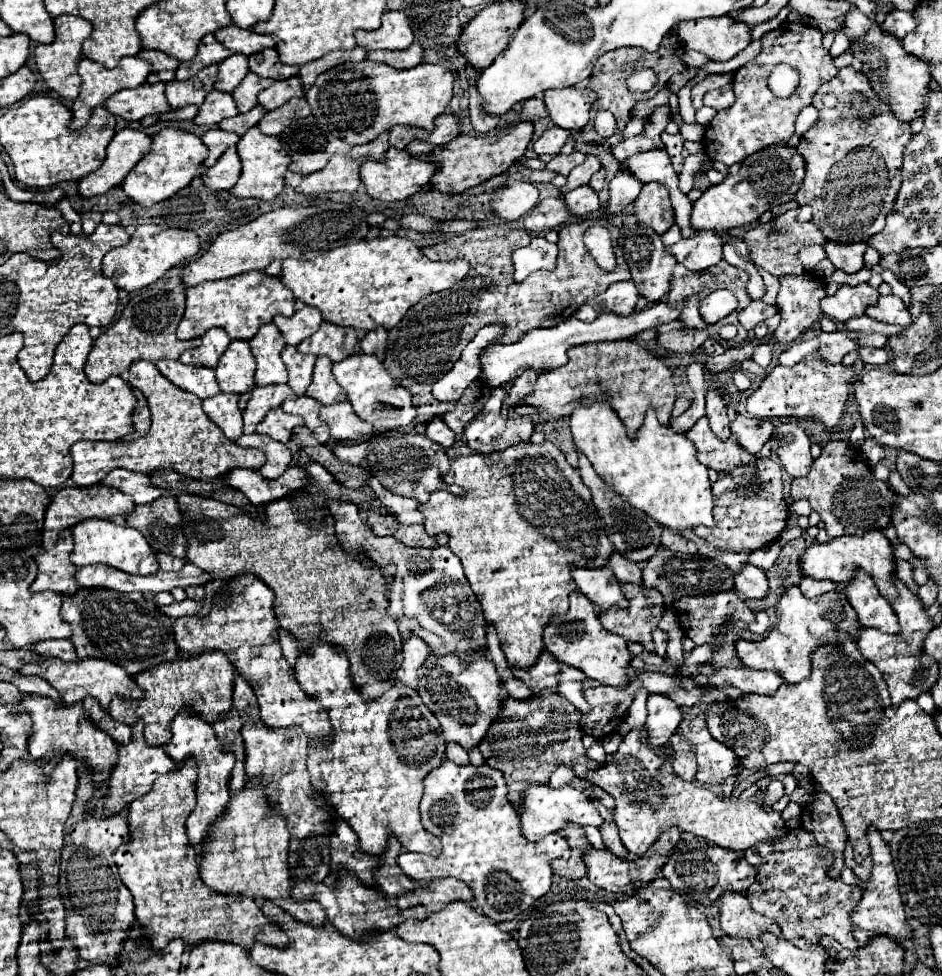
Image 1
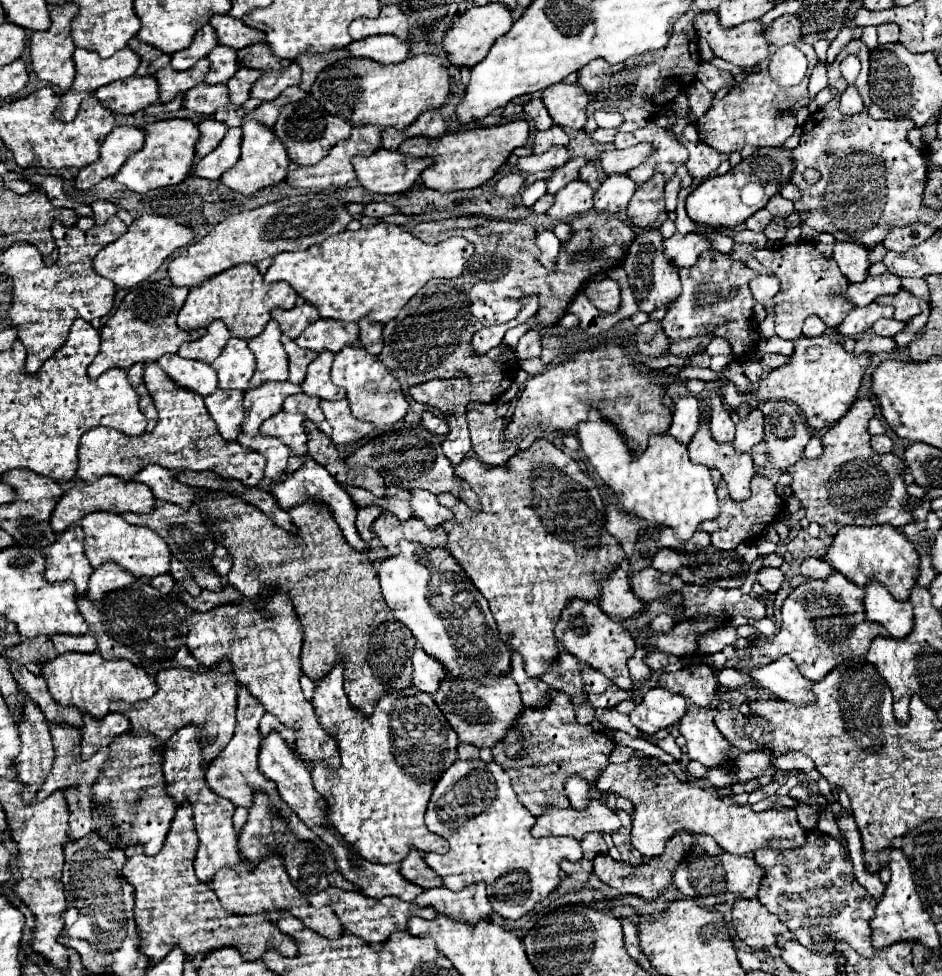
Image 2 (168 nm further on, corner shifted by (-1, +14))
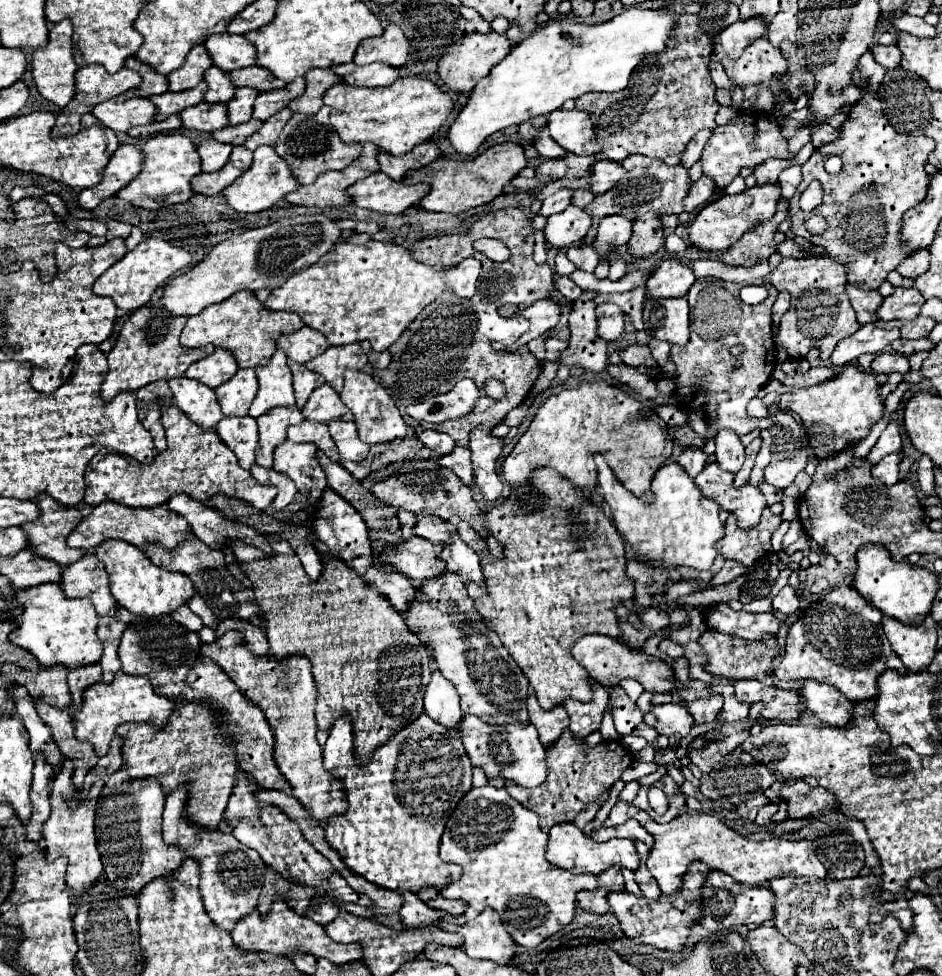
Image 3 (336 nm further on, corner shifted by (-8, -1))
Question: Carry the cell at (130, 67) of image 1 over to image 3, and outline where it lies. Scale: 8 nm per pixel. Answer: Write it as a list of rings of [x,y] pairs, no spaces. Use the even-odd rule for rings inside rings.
[[[85,65],[85,67],[81,67],[81,69],[75,73],[75,83],[77,83],[77,87],[75,87],[75,97],[73,97],[73,101],[71,101],[67,107],[63,107],[63,121],[61,121],[61,117],[57,117],[57,123],[55,123],[55,127],[53,127],[53,131],[51,131],[53,137],[75,135],[75,133],[79,131],[79,117],[81,117],[83,113],[89,113],[97,103],[103,103],[103,101],[107,101],[107,99],[111,99],[111,97],[123,95],[123,93],[127,93],[129,89],[139,87],[141,75],[139,75],[137,71],[133,71],[133,69],[127,69],[127,67],[123,67],[121,71],[109,75],[103,65]]]

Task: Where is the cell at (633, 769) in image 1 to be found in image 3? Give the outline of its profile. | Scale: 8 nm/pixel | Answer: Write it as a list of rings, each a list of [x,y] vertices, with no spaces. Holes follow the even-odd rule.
[[[617,801],[609,813],[609,819],[605,821],[607,827],[619,825],[627,819],[637,819],[655,839],[653,849],[649,851],[647,857],[647,867],[651,875],[657,879],[659,887],[663,893],[675,893],[679,889],[679,883],[683,881],[681,875],[685,875],[687,865],[695,859],[707,863],[711,869],[721,869],[729,873],[735,881],[749,885],[749,887],[759,887],[765,885],[773,877],[781,875],[807,875],[815,879],[823,879],[827,875],[827,869],[817,857],[817,847],[809,839],[801,841],[789,841],[789,839],[769,839],[769,841],[751,841],[745,835],[739,835],[725,823],[721,823],[715,815],[705,813],[705,811],[685,811],[673,821],[661,825],[647,817],[645,811],[637,809],[633,803],[627,801]]]

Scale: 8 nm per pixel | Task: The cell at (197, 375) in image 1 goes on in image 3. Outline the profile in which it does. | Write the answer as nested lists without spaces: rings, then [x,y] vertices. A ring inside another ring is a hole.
[[[187,377],[167,379],[167,385],[173,393],[175,405],[197,425],[209,429],[223,419],[223,411],[215,397],[215,389]]]

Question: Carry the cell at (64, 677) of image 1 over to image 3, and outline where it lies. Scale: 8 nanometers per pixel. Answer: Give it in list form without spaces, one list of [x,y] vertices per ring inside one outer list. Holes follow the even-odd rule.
[[[119,671],[111,683],[99,681],[83,691],[83,703],[79,709],[71,703],[67,709],[73,713],[73,725],[75,725],[75,737],[89,741],[95,747],[97,755],[105,755],[109,751],[109,743],[115,735],[115,729],[125,723],[125,721],[147,721],[155,723],[155,727],[163,727],[173,713],[173,701],[157,695],[153,691],[153,685],[149,679],[143,677],[133,677],[133,675],[123,675]]]

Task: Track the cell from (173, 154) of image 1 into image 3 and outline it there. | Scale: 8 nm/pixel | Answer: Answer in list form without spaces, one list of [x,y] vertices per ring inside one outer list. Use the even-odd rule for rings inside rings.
[[[157,133],[141,149],[145,153],[141,175],[123,187],[117,197],[143,209],[161,209],[167,205],[185,203],[193,195],[191,179],[201,173],[201,159],[193,141],[181,133]]]

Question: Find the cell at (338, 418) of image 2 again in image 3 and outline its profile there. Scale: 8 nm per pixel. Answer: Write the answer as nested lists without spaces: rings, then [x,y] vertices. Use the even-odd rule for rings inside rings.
[[[331,421],[329,433],[339,449],[339,459],[349,459],[349,461],[361,461],[369,453],[369,445],[363,443],[357,435],[357,427],[353,421]]]

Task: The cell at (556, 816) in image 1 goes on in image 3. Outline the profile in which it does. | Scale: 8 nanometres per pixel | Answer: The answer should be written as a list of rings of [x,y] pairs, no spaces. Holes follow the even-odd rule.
[[[561,823],[561,825],[551,827],[545,859],[557,867],[587,871],[593,875],[599,875],[599,871],[603,871],[611,865],[621,865],[631,871],[635,871],[635,867],[639,867],[639,857],[637,857],[637,851],[635,851],[635,845],[631,839],[609,839],[605,843],[597,843],[591,837],[587,837],[581,829],[577,829],[573,823]]]

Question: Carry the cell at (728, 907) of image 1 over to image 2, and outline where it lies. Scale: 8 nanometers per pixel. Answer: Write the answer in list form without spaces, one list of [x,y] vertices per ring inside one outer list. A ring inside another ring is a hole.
[[[738,898],[732,906],[732,924],[738,938],[752,950],[768,950],[776,944],[776,936],[786,932],[786,926],[770,914],[756,898]]]

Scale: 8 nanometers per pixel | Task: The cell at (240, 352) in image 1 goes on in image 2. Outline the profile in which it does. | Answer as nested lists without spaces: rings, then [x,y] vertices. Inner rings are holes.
[[[230,338],[222,354],[212,362],[218,374],[218,388],[222,390],[244,390],[254,374],[254,356],[246,340]]]

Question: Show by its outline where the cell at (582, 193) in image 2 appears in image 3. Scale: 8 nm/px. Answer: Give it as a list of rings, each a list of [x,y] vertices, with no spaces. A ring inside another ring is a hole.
[[[569,205],[563,213],[549,217],[543,233],[553,249],[567,249],[571,243],[579,243],[591,227],[591,217],[585,209]]]

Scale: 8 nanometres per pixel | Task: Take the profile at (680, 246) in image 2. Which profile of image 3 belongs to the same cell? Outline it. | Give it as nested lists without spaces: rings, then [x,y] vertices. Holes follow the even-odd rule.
[[[669,257],[665,259],[657,271],[647,281],[649,297],[683,297],[695,281],[695,273],[691,265]]]

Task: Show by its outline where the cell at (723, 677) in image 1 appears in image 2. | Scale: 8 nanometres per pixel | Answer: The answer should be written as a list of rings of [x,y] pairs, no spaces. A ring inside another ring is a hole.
[[[782,656],[768,666],[752,668],[750,678],[756,680],[764,690],[774,692],[780,700],[788,700],[794,704],[816,702],[816,696],[812,692],[814,682],[804,678],[788,656]]]

